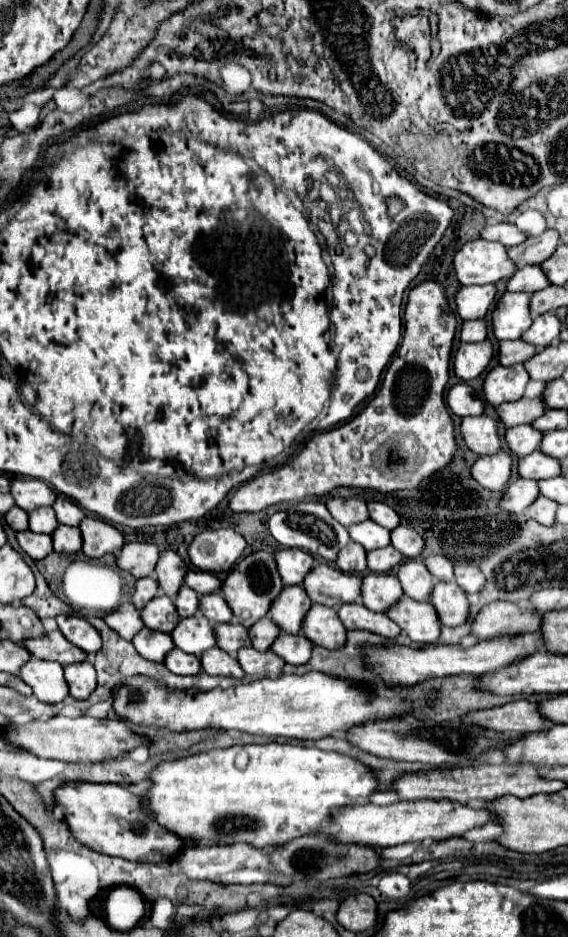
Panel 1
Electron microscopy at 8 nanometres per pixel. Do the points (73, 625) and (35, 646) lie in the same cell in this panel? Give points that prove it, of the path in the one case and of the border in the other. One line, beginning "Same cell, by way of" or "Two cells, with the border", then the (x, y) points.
Two cells, with the border (59, 630), (61, 631), (61, 634), (71, 644), (74, 644), (75, 646), (77, 646), (77, 648), (80, 648), (84, 653), (86, 653)

